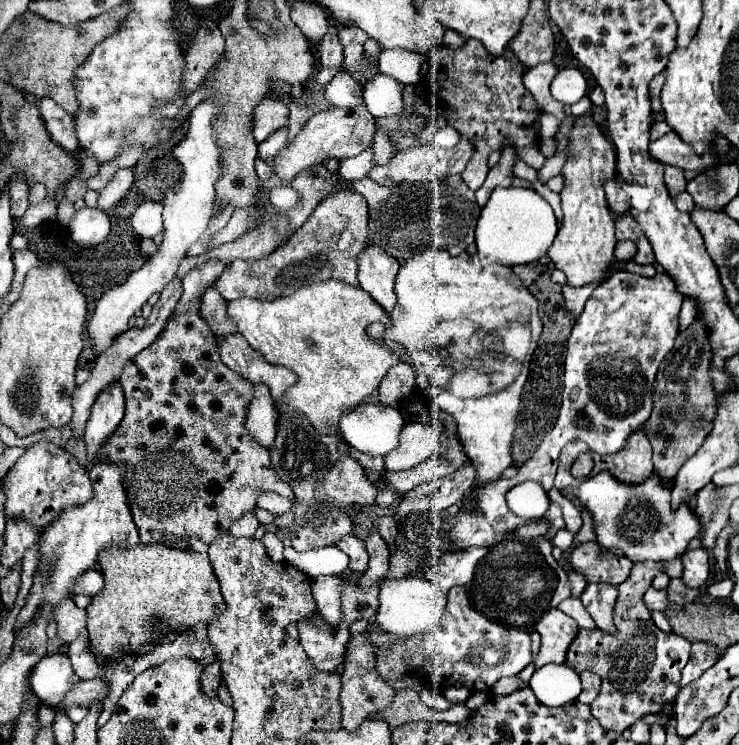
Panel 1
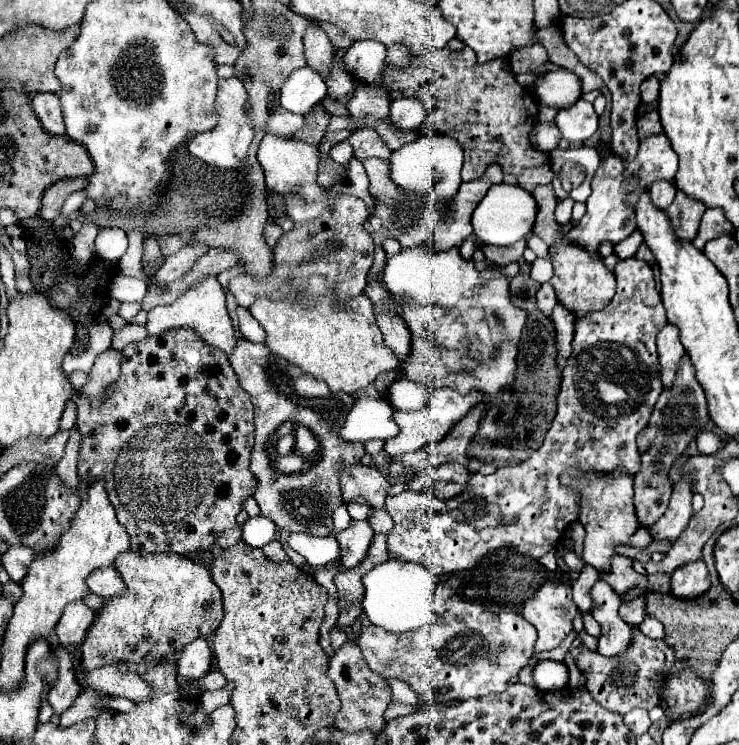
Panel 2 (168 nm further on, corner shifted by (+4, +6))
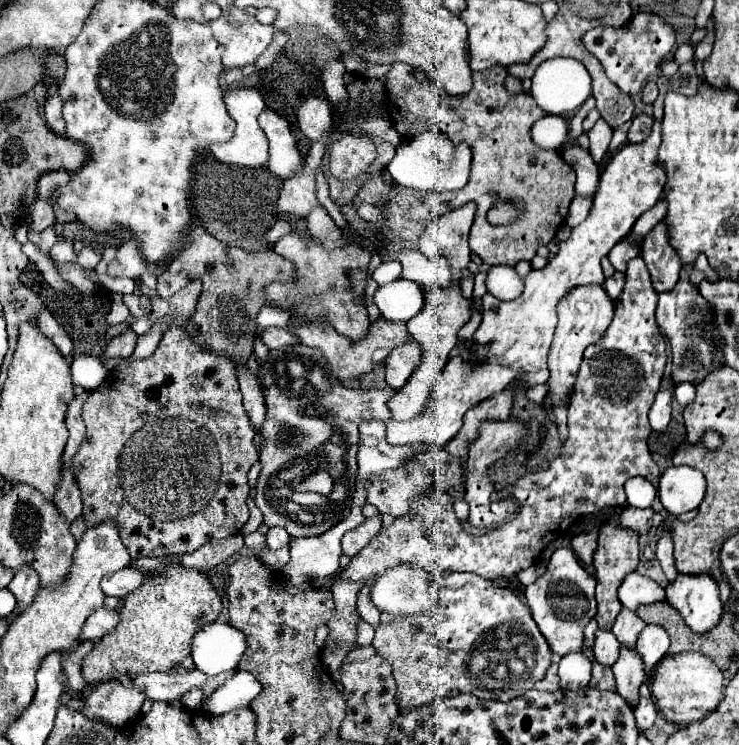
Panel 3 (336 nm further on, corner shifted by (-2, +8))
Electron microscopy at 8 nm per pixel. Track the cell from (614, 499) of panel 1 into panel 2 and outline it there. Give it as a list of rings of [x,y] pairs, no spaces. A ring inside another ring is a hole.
[[[638,526],[636,528],[636,532],[632,534],[632,538],[630,538],[630,546],[634,546],[634,548],[640,548],[640,550],[646,550],[650,544],[654,544],[656,542],[656,538],[652,536],[652,532],[650,532],[650,528],[648,526]]]

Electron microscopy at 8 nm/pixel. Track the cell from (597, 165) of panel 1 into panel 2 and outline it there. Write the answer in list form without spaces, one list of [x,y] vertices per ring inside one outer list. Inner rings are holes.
[[[558,234],[556,240],[552,242],[552,252],[550,252],[550,262],[554,264],[554,278],[550,284],[556,290],[556,298],[572,310],[578,318],[584,316],[584,312],[590,310],[600,310],[608,300],[612,300],[614,290],[616,290],[616,278],[614,274],[604,266],[600,254],[592,254],[590,250],[584,250],[576,242],[568,242],[566,234]]]

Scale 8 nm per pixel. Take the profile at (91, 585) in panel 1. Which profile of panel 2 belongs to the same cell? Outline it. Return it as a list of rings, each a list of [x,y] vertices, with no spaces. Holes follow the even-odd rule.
[[[112,566],[94,570],[94,572],[86,578],[86,586],[88,586],[94,594],[98,594],[100,598],[104,598],[104,600],[108,600],[108,598],[114,596],[114,594],[122,594],[122,592],[124,592],[124,582],[122,582],[120,574],[118,574]]]

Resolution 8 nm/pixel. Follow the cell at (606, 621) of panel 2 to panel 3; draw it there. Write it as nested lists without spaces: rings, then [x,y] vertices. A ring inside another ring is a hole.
[[[620,648],[620,658],[614,664],[612,672],[616,676],[618,694],[634,710],[638,706],[638,698],[640,698],[638,688],[646,680],[646,672],[642,672],[642,662],[638,662],[638,652]]]

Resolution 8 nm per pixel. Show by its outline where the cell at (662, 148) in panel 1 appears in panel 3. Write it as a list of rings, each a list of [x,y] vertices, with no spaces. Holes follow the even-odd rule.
[[[654,120],[650,136],[640,144],[626,144],[612,158],[606,170],[600,176],[600,188],[594,194],[594,206],[590,216],[572,230],[570,238],[560,242],[558,254],[550,258],[548,266],[542,270],[532,270],[524,278],[524,294],[512,302],[502,302],[492,294],[482,298],[484,314],[482,324],[474,332],[472,346],[488,346],[486,358],[480,358],[476,364],[470,364],[464,358],[462,350],[454,350],[448,360],[440,382],[434,382],[432,396],[426,406],[426,414],[410,422],[388,420],[388,442],[390,444],[446,444],[462,428],[462,416],[466,410],[476,406],[480,400],[502,392],[504,386],[522,378],[528,386],[543,384],[549,380],[546,370],[546,356],[549,354],[554,328],[556,328],[556,306],[578,284],[602,284],[604,274],[600,260],[608,250],[622,240],[634,226],[634,222],[650,210],[662,198],[662,186],[666,174],[654,164],[658,146],[662,142],[660,120]]]

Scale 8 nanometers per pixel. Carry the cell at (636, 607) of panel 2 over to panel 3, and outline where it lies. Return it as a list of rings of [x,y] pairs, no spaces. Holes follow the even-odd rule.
[[[622,608],[620,614],[618,614],[618,618],[616,618],[616,624],[612,628],[612,634],[618,638],[620,646],[632,650],[636,646],[638,634],[642,632],[644,626],[646,626],[646,622],[642,622],[632,610]]]

